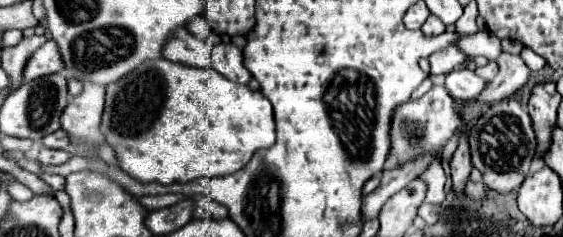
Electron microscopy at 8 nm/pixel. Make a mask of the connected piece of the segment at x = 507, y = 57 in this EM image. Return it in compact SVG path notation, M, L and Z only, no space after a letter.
M502 53L498 57L498 67L500 67L498 75L486 85L486 93L482 93L482 97L478 97L478 101L496 103L496 101L508 99L528 83L530 69L526 67L526 63L520 55Z

